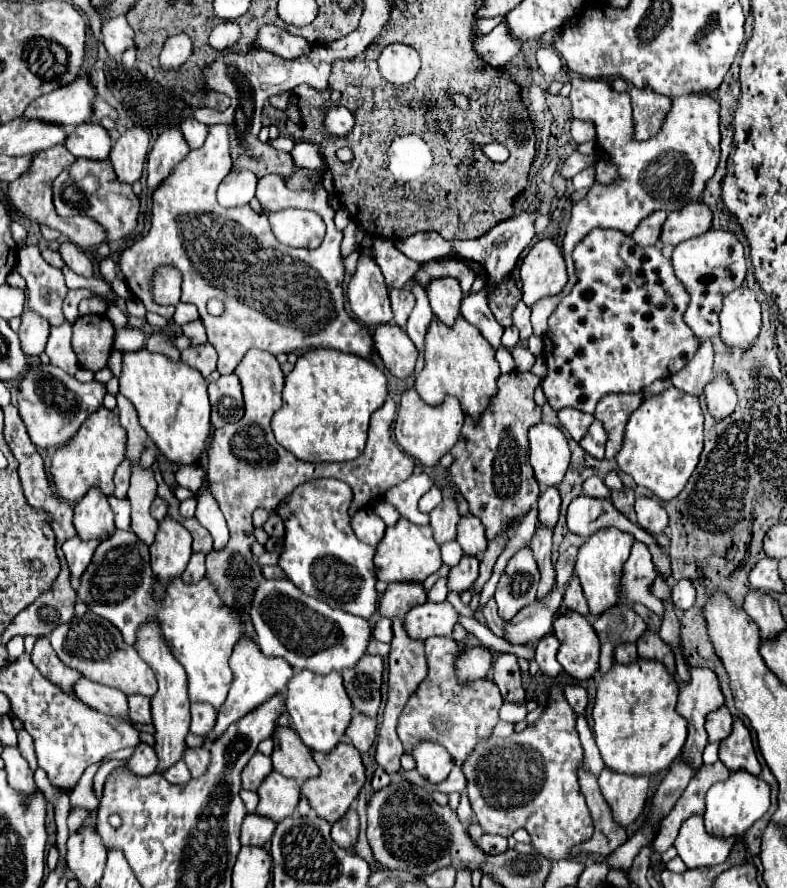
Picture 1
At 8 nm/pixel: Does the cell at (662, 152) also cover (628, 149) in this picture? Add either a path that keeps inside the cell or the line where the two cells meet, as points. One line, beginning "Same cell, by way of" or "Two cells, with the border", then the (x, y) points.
Same cell, by way of (645, 154)

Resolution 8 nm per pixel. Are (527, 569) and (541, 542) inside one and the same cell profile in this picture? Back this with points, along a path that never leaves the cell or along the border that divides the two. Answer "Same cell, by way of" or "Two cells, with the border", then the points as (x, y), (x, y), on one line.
Two cells, with the border (529, 546), (532, 548), (532, 551), (534, 552), (534, 557), (536, 558), (541, 573), (541, 579), (539, 580), (539, 587), (537, 590), (537, 598)

